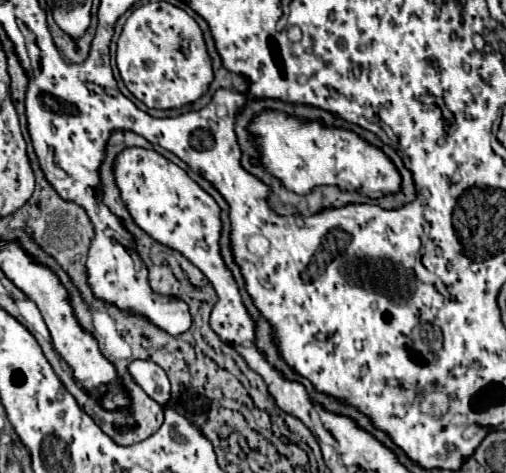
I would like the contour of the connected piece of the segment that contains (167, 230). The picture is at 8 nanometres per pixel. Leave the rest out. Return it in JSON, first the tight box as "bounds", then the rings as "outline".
{"bounds":[115,148,255,344],"outline":[[[127,148],[115,160],[115,178],[127,210],[133,220],[157,242],[181,252],[191,260],[213,284],[217,303],[210,314],[210,326],[223,342],[243,344],[255,339],[255,322],[251,320],[237,282],[221,258],[219,238],[223,232],[221,208],[217,202],[187,176],[183,168],[169,162],[155,150]]]}

